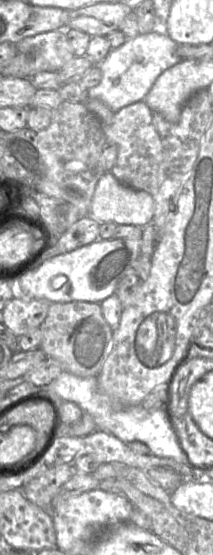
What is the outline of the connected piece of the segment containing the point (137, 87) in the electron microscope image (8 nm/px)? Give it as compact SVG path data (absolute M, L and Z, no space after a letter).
M161 28L127 39L121 47L112 49L98 65L102 78L97 86L87 91L88 99L103 101L114 113L128 105L144 101L157 78L182 61L176 53L177 46Z

